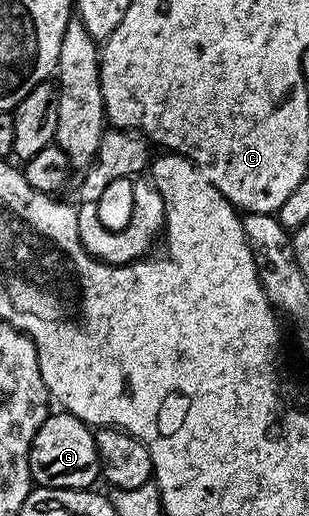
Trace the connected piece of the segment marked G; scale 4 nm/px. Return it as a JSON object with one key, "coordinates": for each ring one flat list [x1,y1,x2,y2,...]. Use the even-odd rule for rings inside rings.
{"coordinates":[[52,412,36,430,28,453,32,481,36,486,63,490,87,490,101,477,101,462,93,427,67,412]]}

